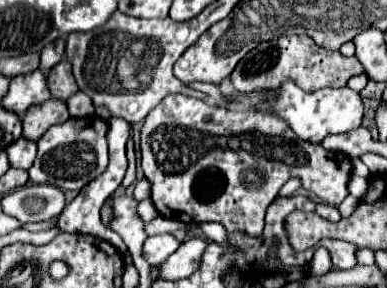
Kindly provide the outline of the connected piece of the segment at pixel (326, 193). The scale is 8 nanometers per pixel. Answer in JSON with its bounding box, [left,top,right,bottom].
[141,94,351,236]

